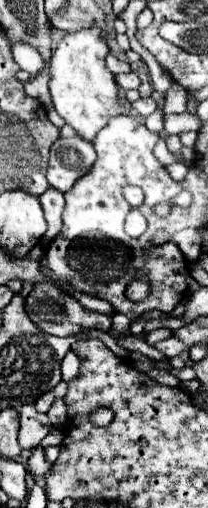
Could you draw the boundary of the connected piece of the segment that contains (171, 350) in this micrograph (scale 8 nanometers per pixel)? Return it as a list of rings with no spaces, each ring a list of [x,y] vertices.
[[[172,336],[164,339],[164,341],[160,341],[160,343],[156,345],[156,349],[158,349],[158,351],[162,351],[164,356],[168,359],[189,350],[189,348],[176,336]]]

